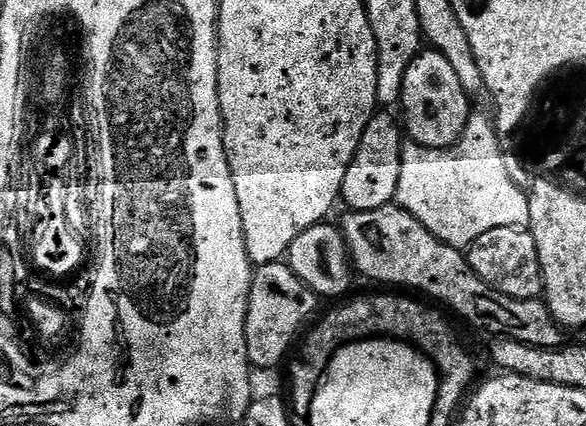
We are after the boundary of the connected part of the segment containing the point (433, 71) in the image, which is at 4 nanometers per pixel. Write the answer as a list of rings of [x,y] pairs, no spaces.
[[[423,49],[409,64],[404,77],[402,122],[405,131],[414,142],[423,147],[448,148],[455,146],[463,137],[463,130],[471,120],[473,108],[469,92],[463,88],[461,77],[453,70],[453,65],[445,61],[443,54],[434,49]]]

